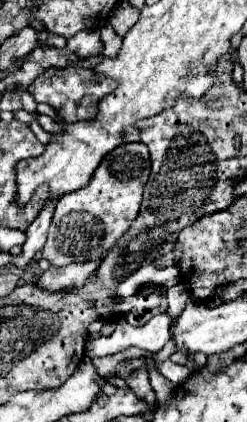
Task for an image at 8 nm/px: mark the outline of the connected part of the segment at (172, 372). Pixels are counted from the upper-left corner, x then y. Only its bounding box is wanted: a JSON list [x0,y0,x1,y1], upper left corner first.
[156,360,192,386]

